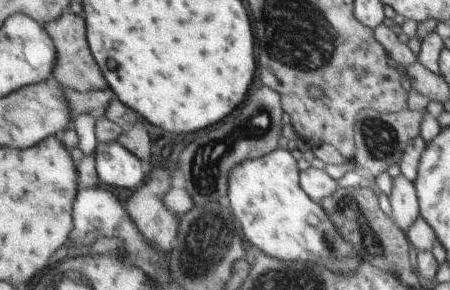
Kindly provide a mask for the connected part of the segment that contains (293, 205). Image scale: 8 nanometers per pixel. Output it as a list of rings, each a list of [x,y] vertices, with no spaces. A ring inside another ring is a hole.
[[[274,149],[256,159],[244,159],[228,173],[230,210],[238,219],[241,233],[260,251],[282,261],[318,263],[330,271],[354,271],[363,261],[348,243],[326,211],[312,201],[299,184],[296,160],[286,149]]]

